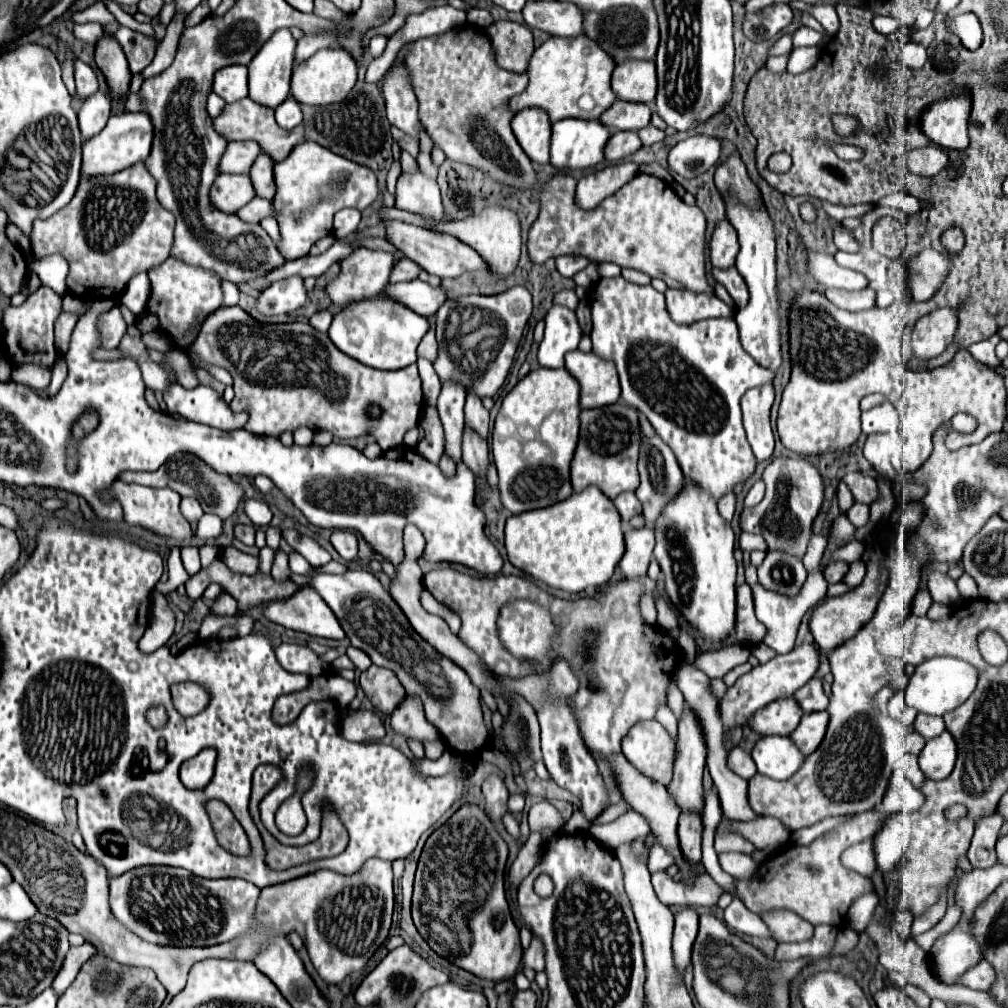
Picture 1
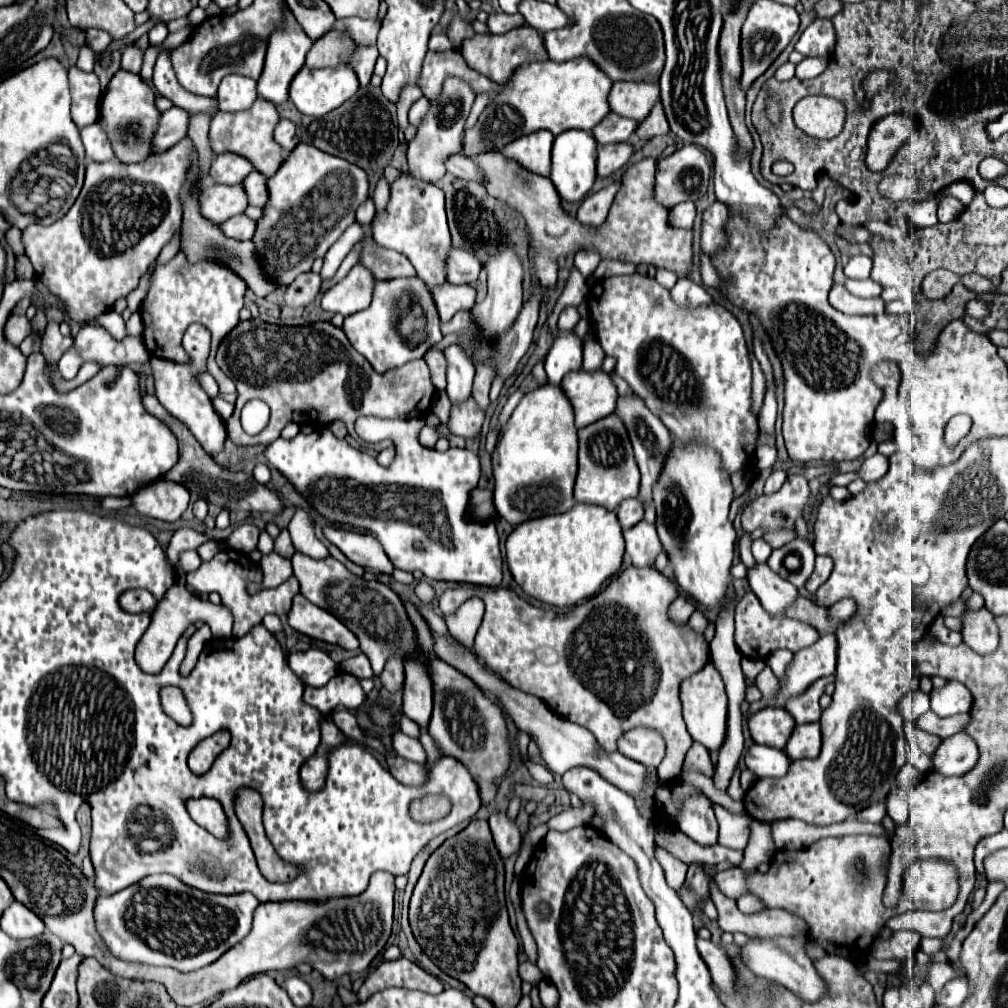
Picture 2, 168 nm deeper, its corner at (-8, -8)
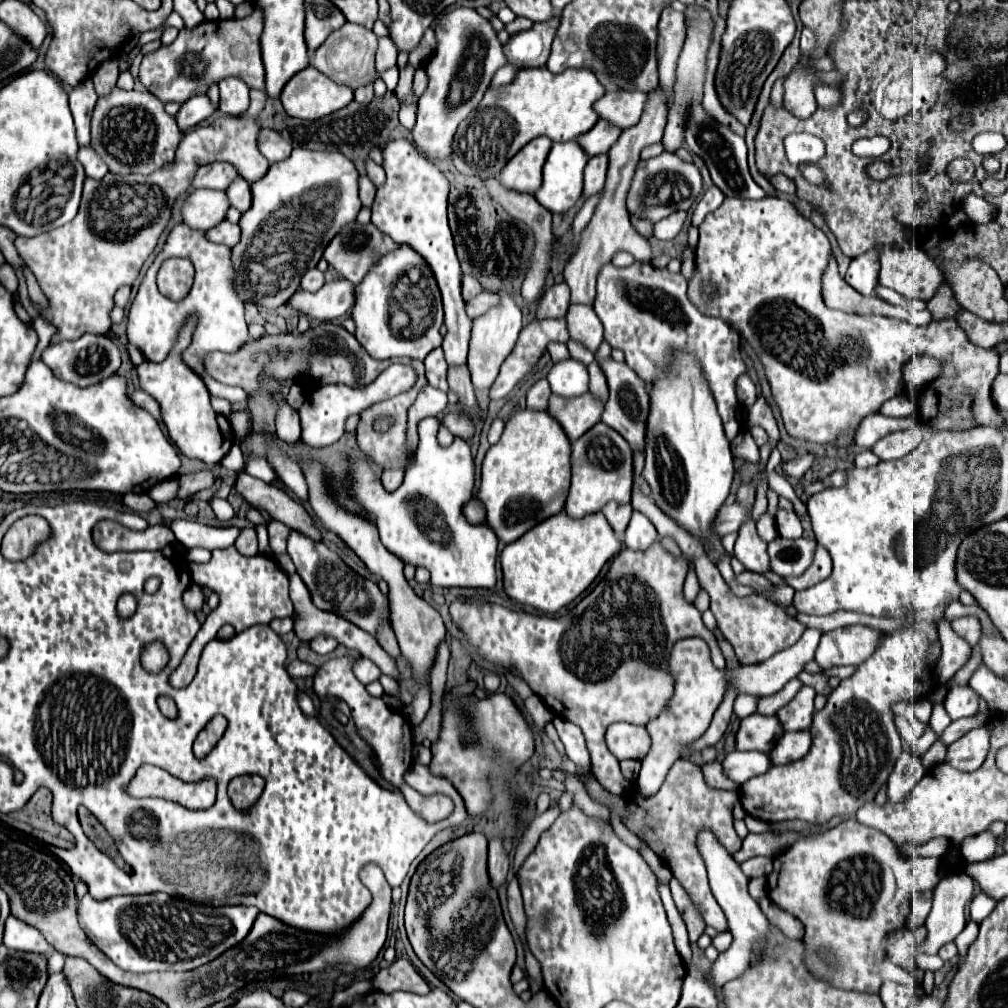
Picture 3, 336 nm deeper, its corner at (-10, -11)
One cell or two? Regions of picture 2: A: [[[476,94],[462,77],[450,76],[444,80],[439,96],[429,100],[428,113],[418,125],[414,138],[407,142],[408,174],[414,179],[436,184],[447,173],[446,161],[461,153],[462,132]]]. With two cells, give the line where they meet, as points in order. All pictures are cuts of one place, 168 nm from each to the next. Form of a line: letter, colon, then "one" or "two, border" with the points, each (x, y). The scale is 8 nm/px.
A: one

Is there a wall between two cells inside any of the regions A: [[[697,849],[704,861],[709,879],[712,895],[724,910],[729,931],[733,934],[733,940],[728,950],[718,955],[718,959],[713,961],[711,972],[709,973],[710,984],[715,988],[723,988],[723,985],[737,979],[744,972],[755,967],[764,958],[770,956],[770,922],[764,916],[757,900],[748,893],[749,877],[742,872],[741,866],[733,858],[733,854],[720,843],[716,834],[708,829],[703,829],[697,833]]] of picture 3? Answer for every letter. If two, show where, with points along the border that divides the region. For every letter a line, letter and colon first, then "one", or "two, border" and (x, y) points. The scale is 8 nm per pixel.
A: one

